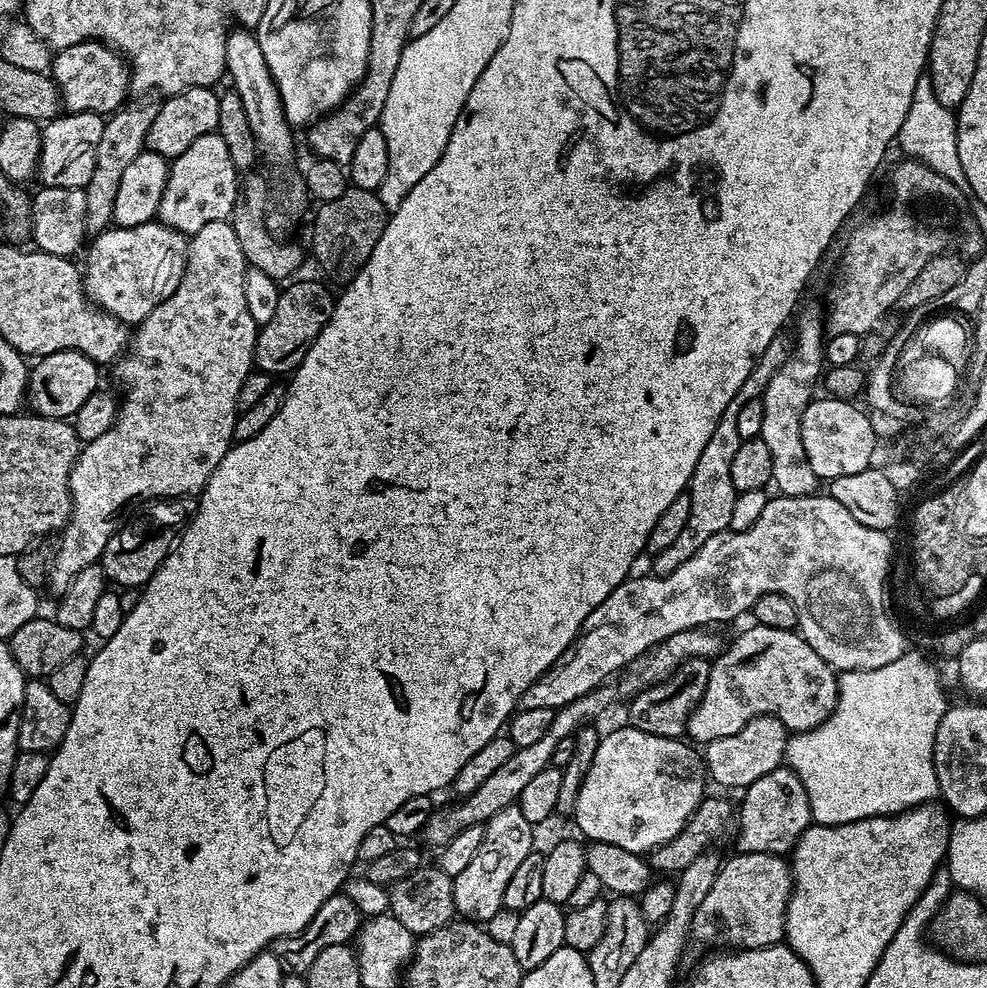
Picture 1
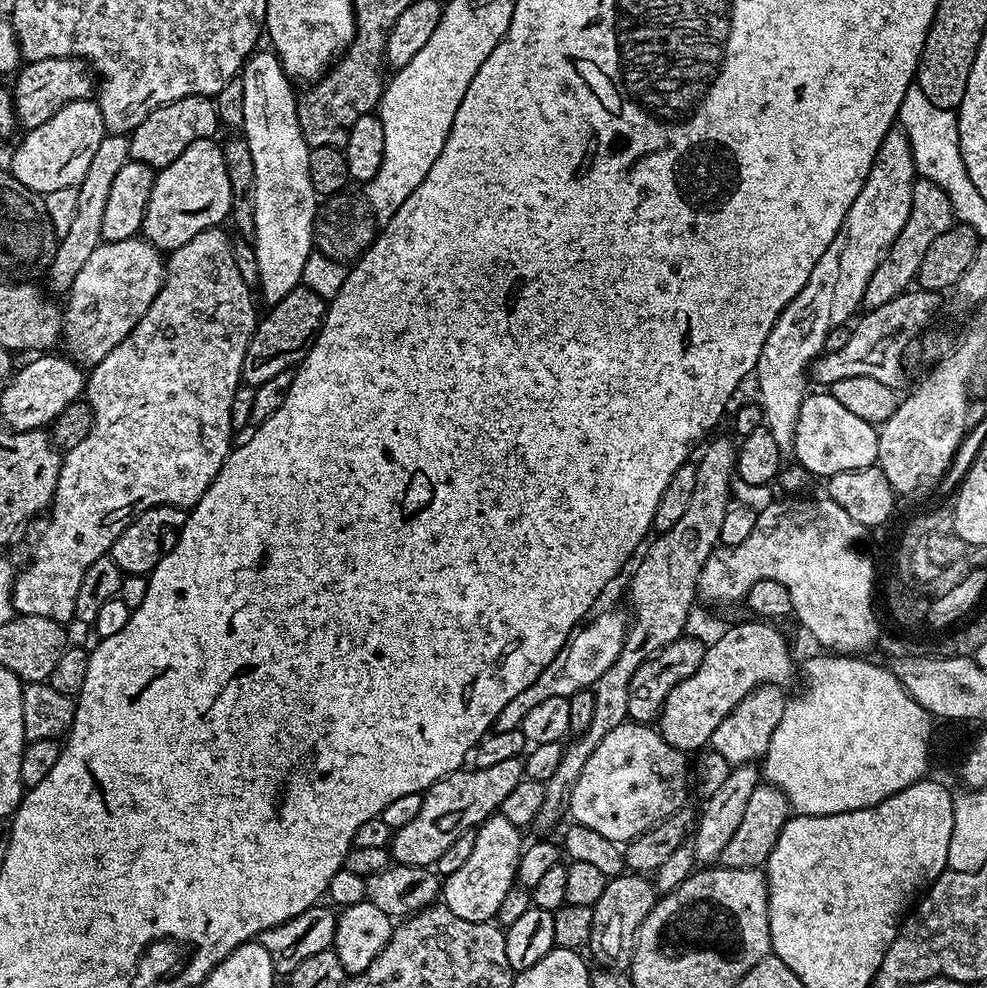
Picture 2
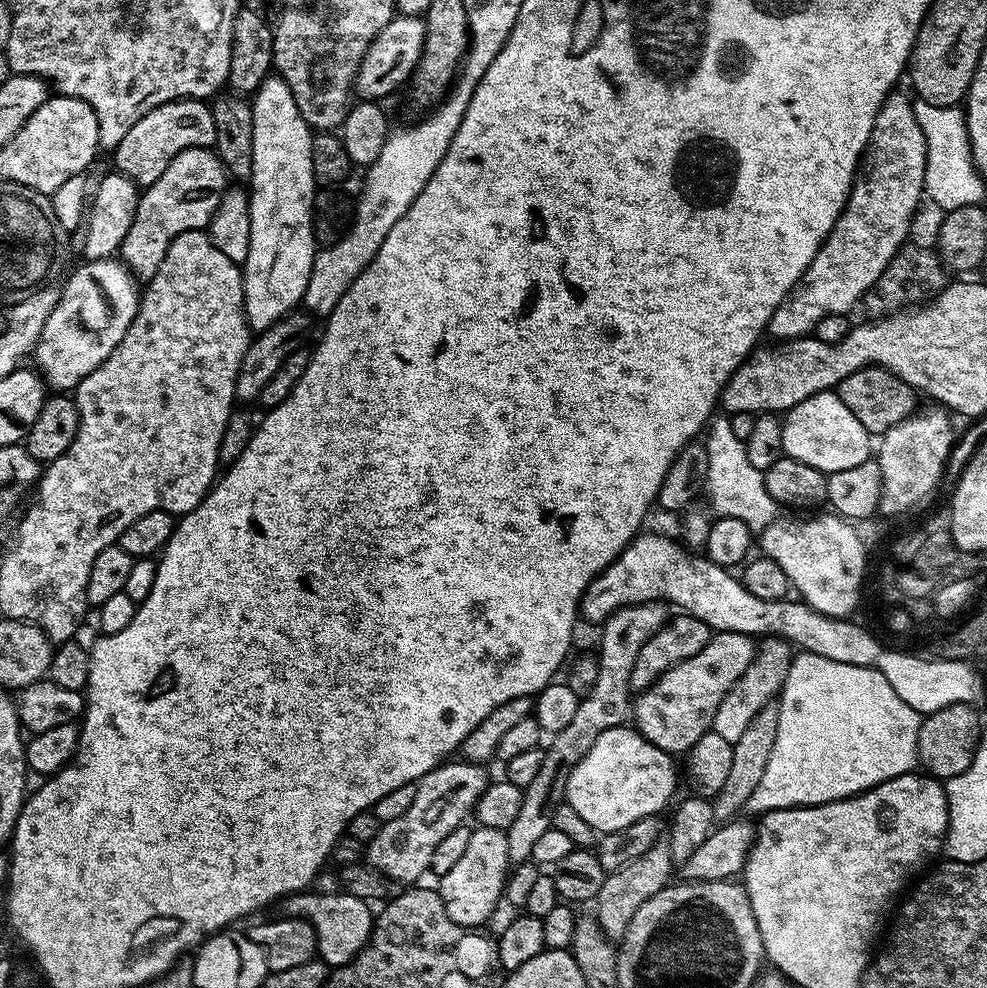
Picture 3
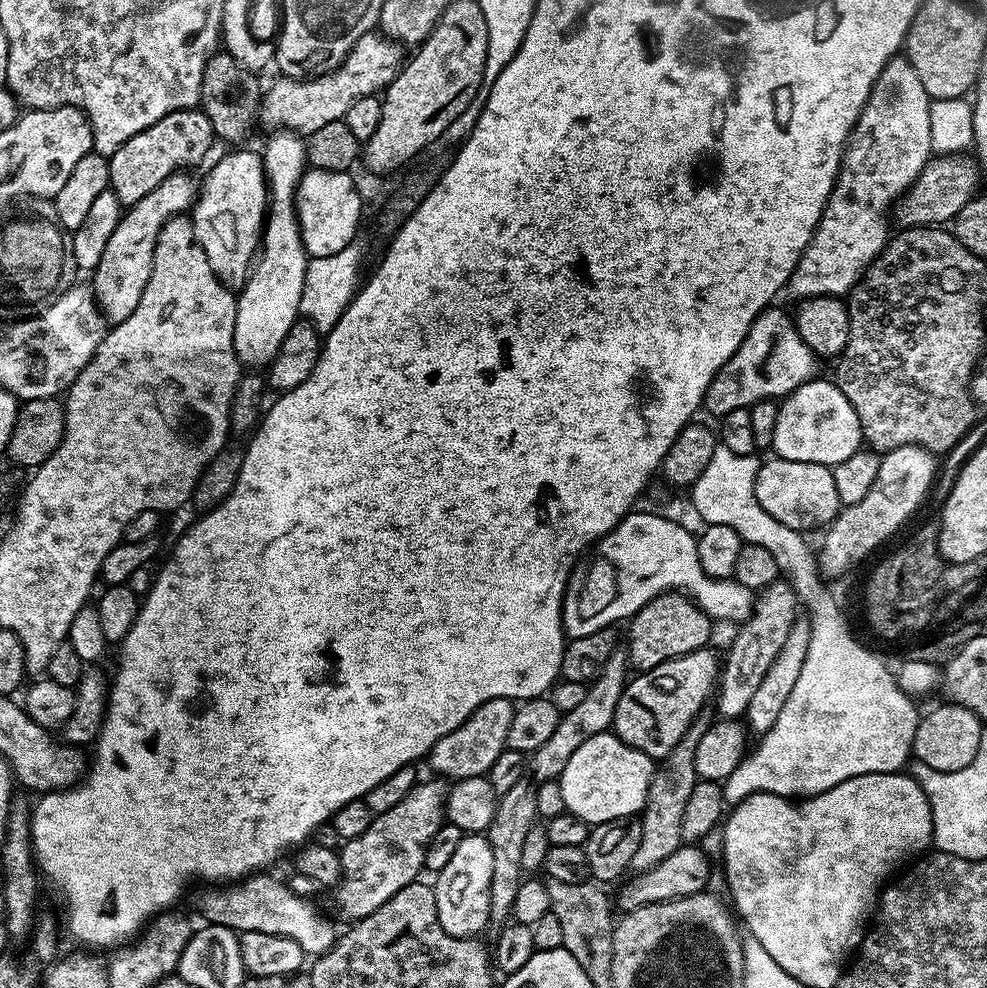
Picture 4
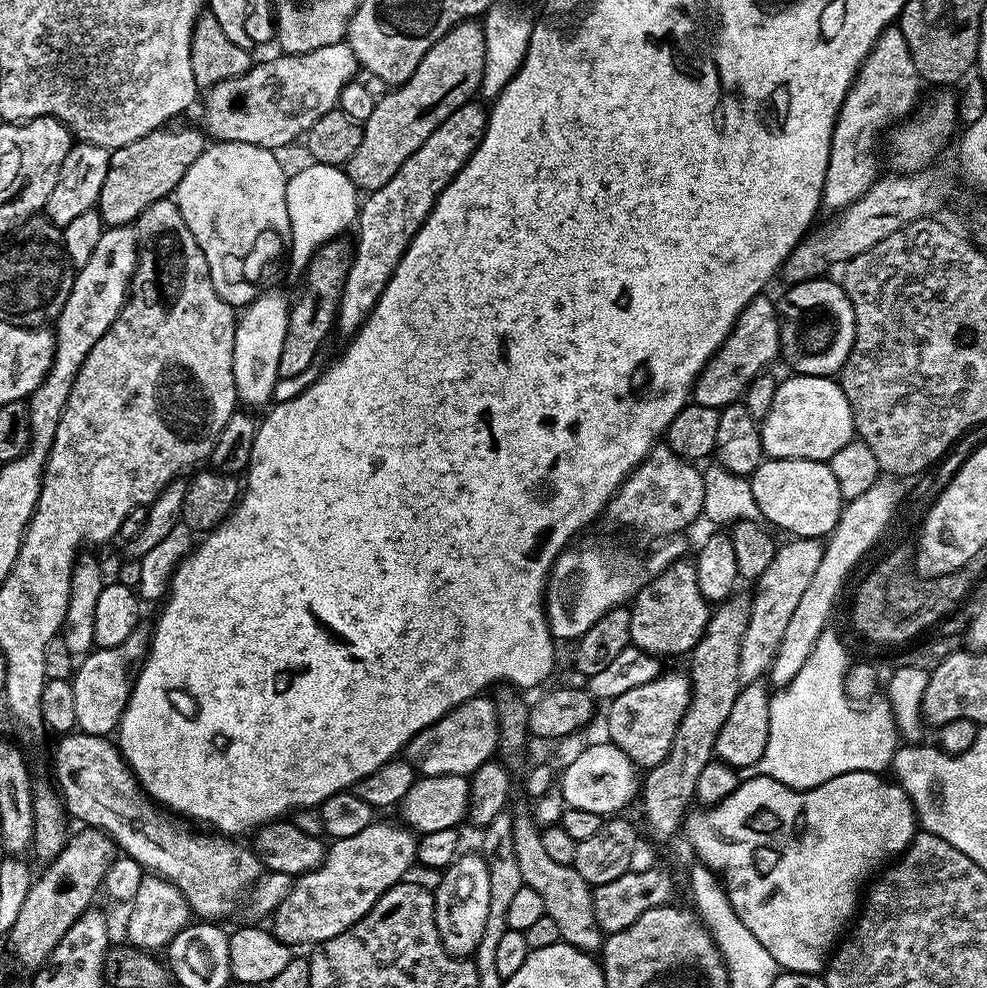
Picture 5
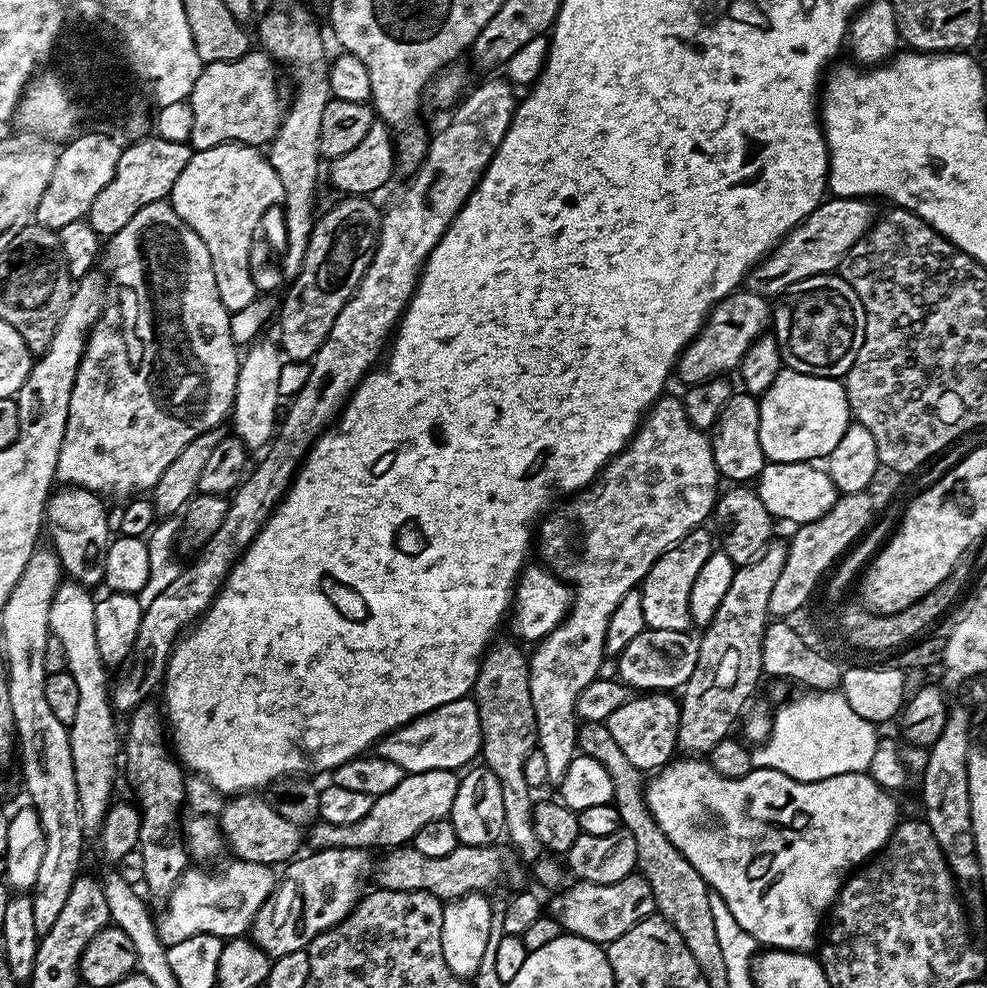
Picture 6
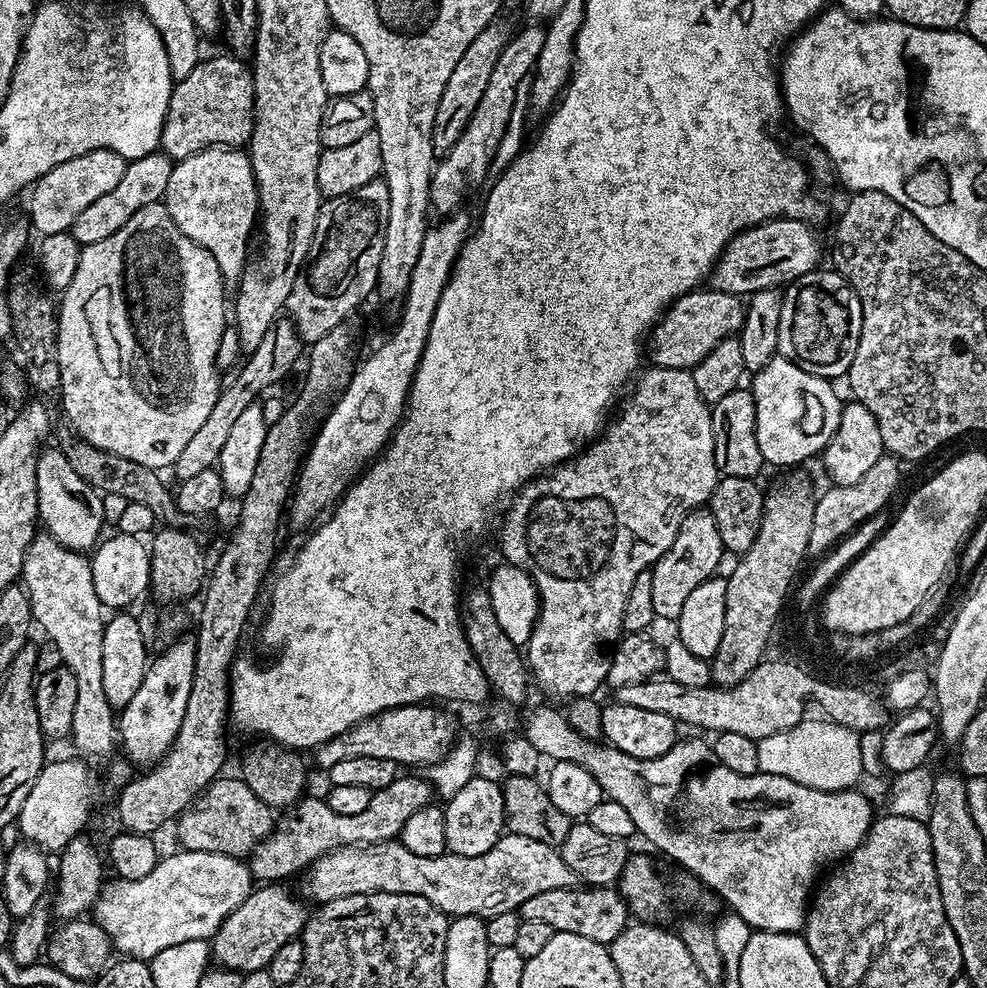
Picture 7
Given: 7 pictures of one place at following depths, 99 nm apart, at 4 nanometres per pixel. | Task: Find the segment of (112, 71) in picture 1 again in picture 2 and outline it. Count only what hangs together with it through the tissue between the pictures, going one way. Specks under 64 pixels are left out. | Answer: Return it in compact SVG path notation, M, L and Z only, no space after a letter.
M77 56L27 61L15 73L14 79L16 88L14 87L13 110L16 112L17 125L24 130L42 126L42 122L58 114L62 106L70 102L87 100L98 88L98 80L92 65L85 60L79 60Z

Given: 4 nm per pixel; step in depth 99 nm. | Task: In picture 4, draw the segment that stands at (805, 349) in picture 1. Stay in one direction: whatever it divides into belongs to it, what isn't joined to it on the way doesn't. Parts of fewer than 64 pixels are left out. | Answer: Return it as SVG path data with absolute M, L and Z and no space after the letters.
M907 55L892 56L890 62L882 66L882 74L878 74L878 82L874 82L870 98L852 128L852 133L848 135L848 145L844 148L844 157L840 159L836 185L832 187L822 218L806 250L798 258L798 266L794 266L790 274L786 292L793 296L793 301L809 300L812 296L847 297L876 259L876 255L888 243L888 220L890 224L890 213L896 201L920 177L920 171L927 166L934 152L930 134L930 106L931 99L926 94L922 81L918 79L918 70L914 70Z

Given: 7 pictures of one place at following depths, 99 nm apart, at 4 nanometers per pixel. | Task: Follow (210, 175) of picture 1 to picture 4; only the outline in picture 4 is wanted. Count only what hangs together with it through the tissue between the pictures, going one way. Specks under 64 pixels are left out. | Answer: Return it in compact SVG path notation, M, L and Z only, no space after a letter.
M184 170L170 174L170 178L154 186L142 202L131 205L121 215L118 226L114 226L114 234L110 234L110 242L106 242L106 250L98 261L96 271L90 276L92 294L109 321L119 322L134 314L134 306L138 306L142 290L146 290L146 282L150 282L154 246L162 226L166 226L170 218L185 215L196 203L198 184L188 174Z

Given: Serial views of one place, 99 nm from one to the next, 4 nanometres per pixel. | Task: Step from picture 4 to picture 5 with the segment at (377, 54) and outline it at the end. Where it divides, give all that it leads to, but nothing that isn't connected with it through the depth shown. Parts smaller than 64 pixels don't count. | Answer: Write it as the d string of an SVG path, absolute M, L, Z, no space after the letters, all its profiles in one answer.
M346 42L313 52L279 55L261 64L253 63L246 74L223 80L207 91L203 127L213 141L246 142L281 150L307 134L322 114L337 107L342 90L357 79L356 55Z

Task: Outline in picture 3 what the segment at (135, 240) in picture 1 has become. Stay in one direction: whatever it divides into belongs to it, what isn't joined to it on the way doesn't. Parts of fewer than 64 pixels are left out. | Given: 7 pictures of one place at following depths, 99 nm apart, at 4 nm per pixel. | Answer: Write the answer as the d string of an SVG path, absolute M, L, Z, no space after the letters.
M84 260L81 265L62 284L56 308L50 310L50 318L46 318L46 326L42 326L40 341L34 349L35 367L52 390L75 389L90 370L102 366L114 346L122 342L140 309L142 292L139 287L136 289L137 277L123 260Z

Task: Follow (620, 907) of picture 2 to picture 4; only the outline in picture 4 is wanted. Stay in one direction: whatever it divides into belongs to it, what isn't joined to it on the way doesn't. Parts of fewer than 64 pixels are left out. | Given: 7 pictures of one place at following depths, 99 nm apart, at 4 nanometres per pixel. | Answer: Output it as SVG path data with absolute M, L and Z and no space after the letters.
M704 714L697 716L682 738L682 742L678 742L672 753L659 761L653 773L648 801L645 802L644 810L638 816L642 822L642 842L632 859L633 873L645 872L658 866L658 862L670 858L670 854L674 854L674 850L678 850L681 844L685 843L682 838L682 818L685 817L686 802L698 779L694 764L695 747L698 746L699 739L708 731L710 720L706 717L707 715Z

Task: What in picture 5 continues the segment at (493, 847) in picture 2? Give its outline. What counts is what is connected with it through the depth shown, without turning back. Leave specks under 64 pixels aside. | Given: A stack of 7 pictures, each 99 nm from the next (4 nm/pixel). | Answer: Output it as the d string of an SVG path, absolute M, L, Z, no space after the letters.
M457 855L443 869L440 885L434 888L436 905L434 918L444 949L453 958L468 958L475 953L478 942L482 942L482 930L486 930L486 914L490 914L490 874L483 855Z

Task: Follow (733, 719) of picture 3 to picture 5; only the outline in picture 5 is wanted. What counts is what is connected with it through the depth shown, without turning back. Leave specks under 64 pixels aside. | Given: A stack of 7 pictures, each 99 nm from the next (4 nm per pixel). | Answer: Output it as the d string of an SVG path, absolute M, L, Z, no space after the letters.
M789 539L789 544L781 543L774 554L774 562L770 562L766 574L755 581L756 593L751 593L752 609L746 622L746 634L742 634L742 650L738 662L738 674L744 684L761 679L772 666L778 646L782 642L782 633L790 623L794 609L802 599L806 586L810 586L810 578L814 578L818 570L818 562L822 562L824 544L819 539Z

